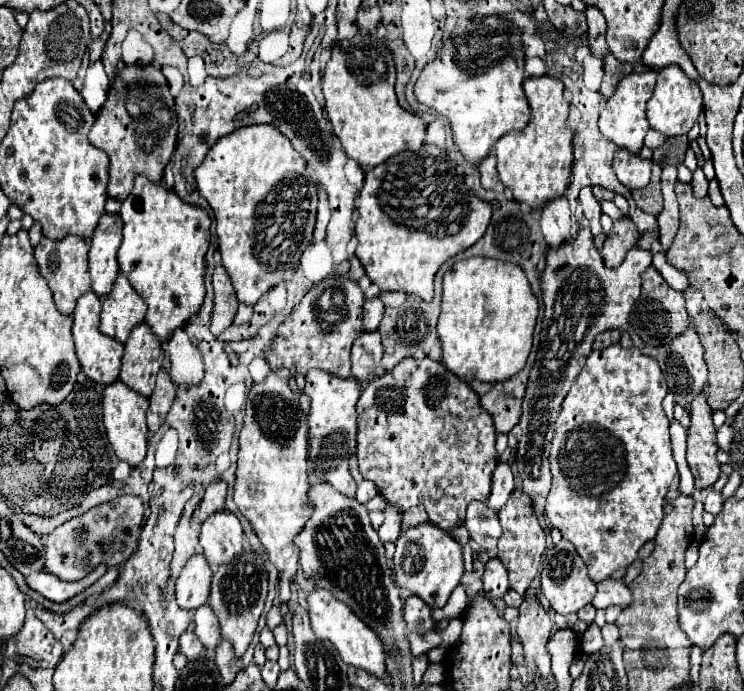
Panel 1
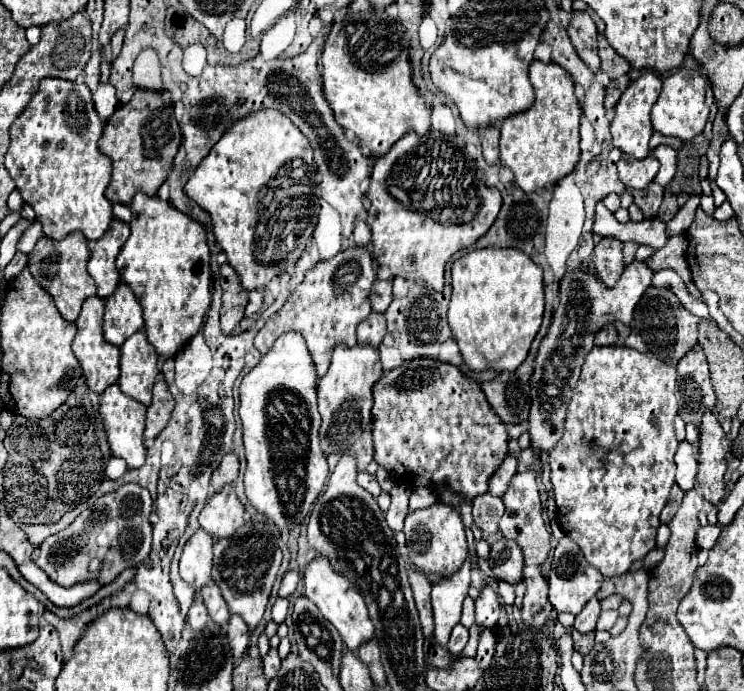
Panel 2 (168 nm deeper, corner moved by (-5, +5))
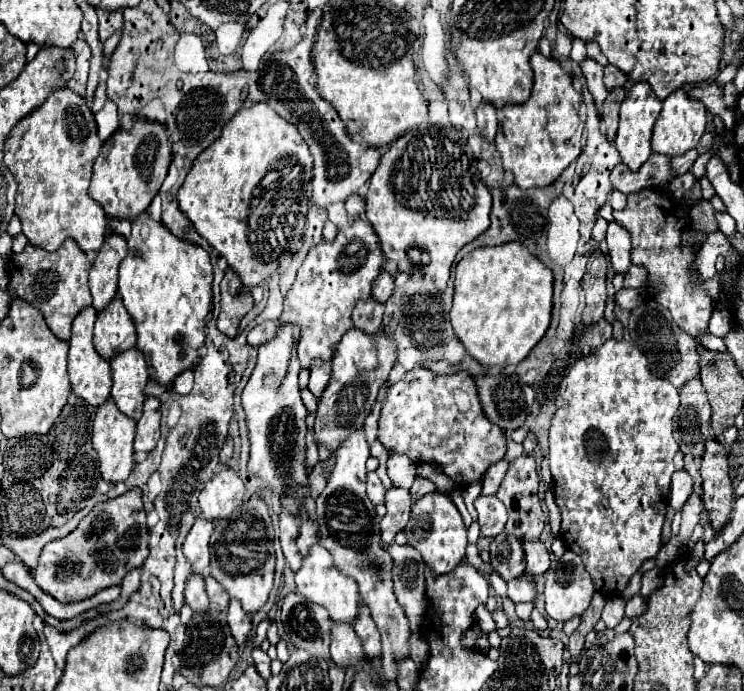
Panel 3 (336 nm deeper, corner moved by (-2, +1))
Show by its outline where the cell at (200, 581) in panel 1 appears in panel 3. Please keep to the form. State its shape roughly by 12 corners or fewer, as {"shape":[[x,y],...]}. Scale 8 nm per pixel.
{"shape":[[197,517],[183,543],[195,573],[209,567],[213,521]]}

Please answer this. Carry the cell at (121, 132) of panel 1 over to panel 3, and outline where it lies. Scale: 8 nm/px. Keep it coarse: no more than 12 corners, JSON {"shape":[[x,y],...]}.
{"shape":[[135,119],[93,165],[89,195],[133,221],[167,175],[163,125]]}

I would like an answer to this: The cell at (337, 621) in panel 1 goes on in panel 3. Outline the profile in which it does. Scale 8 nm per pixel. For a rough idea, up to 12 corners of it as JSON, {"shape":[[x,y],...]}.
{"shape":[[323,545],[295,573],[297,591],[335,623],[355,623],[361,595]]}

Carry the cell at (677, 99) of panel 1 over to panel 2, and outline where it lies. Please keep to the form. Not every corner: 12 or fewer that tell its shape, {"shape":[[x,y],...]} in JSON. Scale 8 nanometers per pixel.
{"shape":[[676,69],[652,107],[662,135],[688,141],[708,119],[708,81]]}

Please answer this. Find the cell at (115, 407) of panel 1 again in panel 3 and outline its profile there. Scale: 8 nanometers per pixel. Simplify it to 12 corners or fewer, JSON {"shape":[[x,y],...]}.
{"shape":[[113,401],[97,407],[91,437],[99,475],[121,483],[135,467],[135,421]]}

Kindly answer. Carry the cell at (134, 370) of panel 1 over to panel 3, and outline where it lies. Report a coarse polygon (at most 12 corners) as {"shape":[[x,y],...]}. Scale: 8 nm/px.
{"shape":[[133,347],[109,363],[111,399],[139,421],[149,381],[147,361]]}

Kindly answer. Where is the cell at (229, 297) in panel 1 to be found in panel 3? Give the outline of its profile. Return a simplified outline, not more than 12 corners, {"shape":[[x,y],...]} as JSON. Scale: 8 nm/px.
{"shape":[[233,269],[221,281],[219,331],[235,337],[251,289]]}

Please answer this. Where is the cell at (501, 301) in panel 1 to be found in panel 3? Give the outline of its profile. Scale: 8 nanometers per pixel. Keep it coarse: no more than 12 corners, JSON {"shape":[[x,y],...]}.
{"shape":[[519,241],[457,265],[451,325],[485,367],[549,329],[553,271]]}

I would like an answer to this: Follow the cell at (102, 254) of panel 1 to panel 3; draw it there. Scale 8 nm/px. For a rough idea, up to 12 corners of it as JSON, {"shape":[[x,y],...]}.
{"shape":[[111,233],[89,273],[93,307],[117,293],[117,267],[127,241]]}

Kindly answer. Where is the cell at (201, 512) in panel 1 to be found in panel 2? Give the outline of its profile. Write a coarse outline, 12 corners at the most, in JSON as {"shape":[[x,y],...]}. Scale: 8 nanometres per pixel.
{"shape":[[228,453],[212,475],[214,493],[238,477],[238,457]]}

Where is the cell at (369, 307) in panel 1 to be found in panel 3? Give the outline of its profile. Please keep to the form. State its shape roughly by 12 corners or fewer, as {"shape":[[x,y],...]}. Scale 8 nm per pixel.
{"shape":[[379,273],[373,285],[373,297],[381,303],[393,293],[395,277]]}

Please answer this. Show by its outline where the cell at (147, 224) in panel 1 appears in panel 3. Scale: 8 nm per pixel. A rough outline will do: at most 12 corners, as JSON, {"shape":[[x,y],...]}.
{"shape":[[145,211],[119,295],[151,379],[193,369],[209,253]]}

